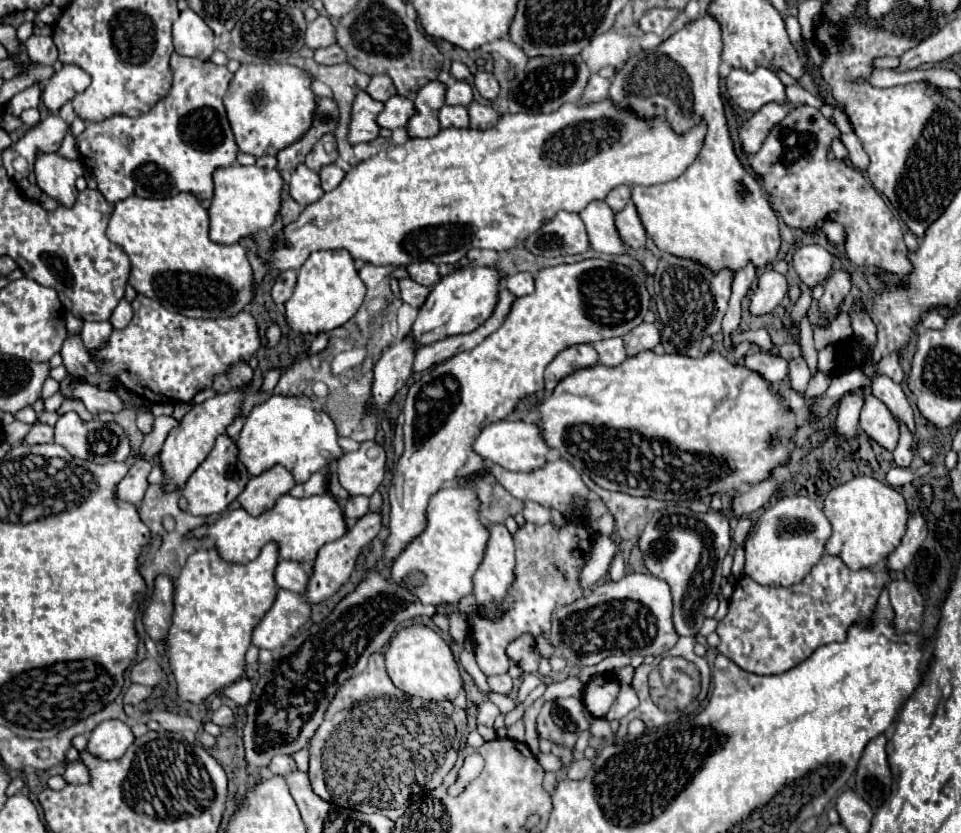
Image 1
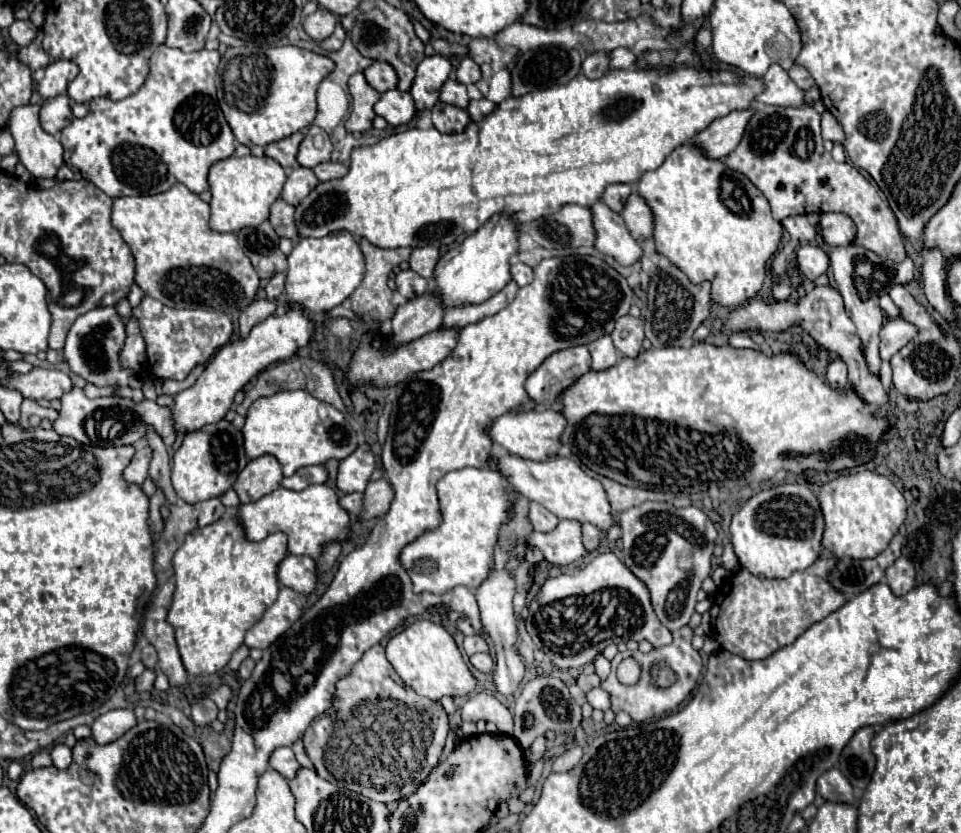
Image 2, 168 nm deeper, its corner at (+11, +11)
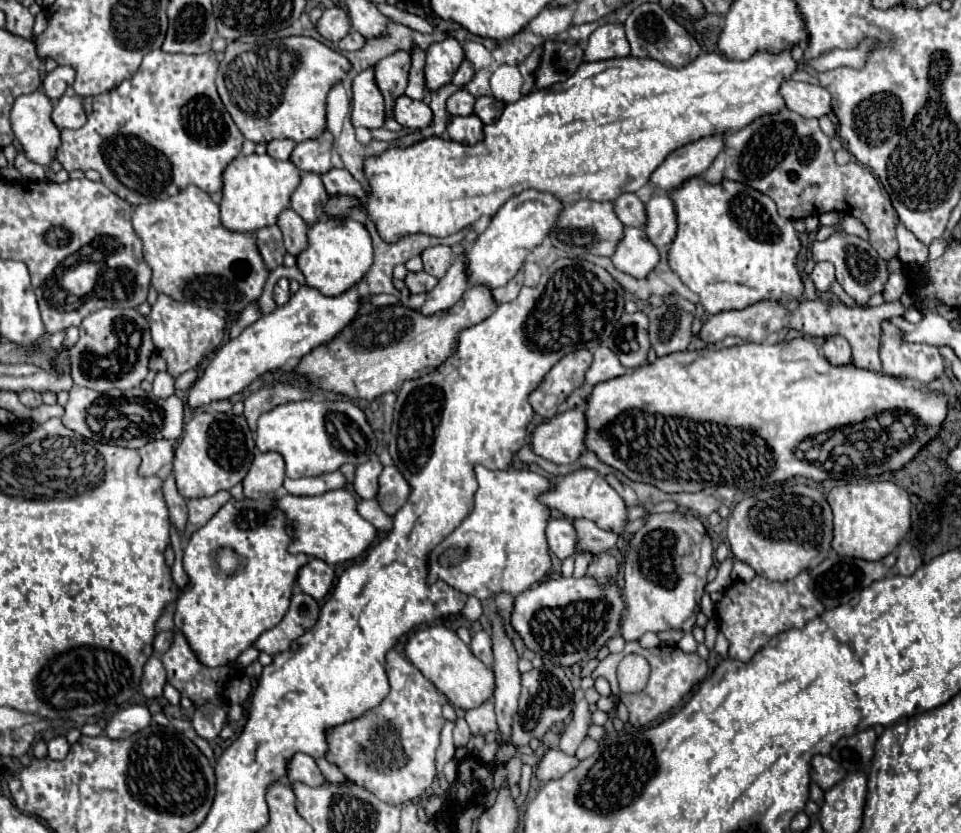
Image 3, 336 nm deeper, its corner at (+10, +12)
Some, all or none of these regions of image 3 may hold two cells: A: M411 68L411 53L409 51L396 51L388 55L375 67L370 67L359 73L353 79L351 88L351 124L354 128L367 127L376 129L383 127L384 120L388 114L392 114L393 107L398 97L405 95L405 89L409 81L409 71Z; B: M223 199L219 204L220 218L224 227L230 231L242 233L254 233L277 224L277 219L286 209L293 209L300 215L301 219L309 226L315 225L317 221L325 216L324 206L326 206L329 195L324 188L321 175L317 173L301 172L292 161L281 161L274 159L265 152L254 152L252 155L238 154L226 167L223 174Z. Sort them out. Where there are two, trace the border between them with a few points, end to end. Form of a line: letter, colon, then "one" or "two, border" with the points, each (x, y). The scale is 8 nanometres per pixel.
A: two, border (373, 67), (374, 80), (384, 99), (384, 109), (388, 113)
B: two, border (302, 173), (299, 183), (290, 195), (291, 207)

